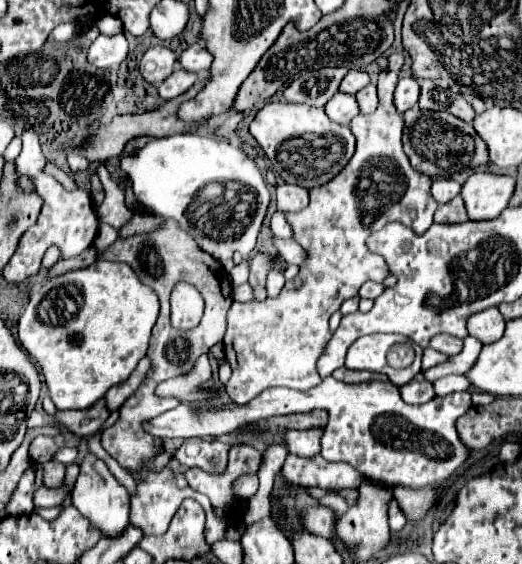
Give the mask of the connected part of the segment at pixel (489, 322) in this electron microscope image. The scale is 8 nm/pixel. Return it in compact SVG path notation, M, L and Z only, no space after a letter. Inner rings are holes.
M497 308L481 310L473 314L473 318L469 318L467 330L469 336L477 338L481 344L493 344L505 332L505 320L501 318L501 312Z

